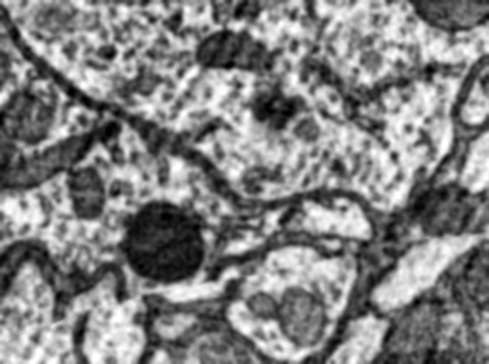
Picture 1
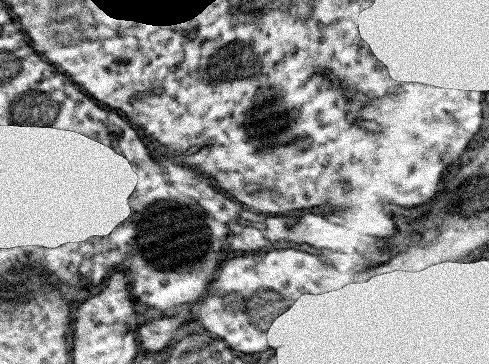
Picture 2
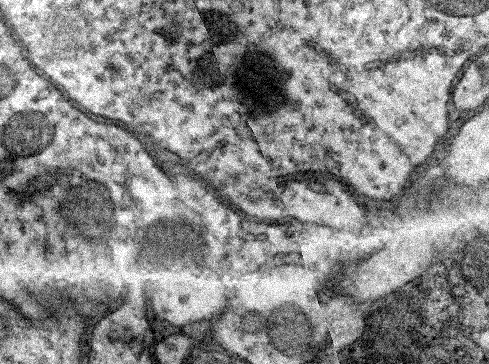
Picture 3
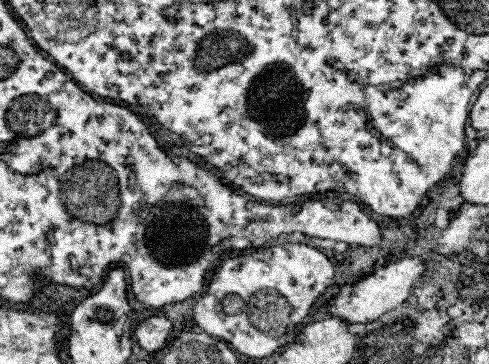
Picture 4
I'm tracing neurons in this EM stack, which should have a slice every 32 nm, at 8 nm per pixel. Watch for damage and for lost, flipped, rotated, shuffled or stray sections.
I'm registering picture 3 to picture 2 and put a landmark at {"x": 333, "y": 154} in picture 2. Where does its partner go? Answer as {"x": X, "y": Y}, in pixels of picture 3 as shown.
{"x": 318, "y": 118}

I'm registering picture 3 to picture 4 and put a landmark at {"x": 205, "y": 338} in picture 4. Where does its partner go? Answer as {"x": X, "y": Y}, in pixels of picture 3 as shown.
{"x": 223, "y": 357}

